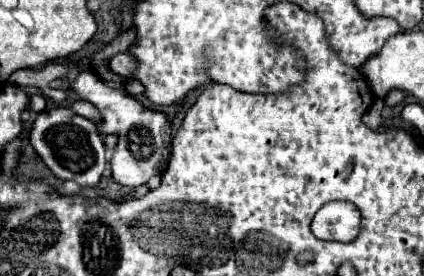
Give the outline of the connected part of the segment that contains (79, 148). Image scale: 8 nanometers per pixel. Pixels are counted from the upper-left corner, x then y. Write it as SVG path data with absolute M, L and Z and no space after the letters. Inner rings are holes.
M52 108L38 114L30 130L30 144L42 158L42 162L60 180L74 180L80 186L96 186L104 172L104 142L96 130L96 124L88 118L74 114L70 108Z

